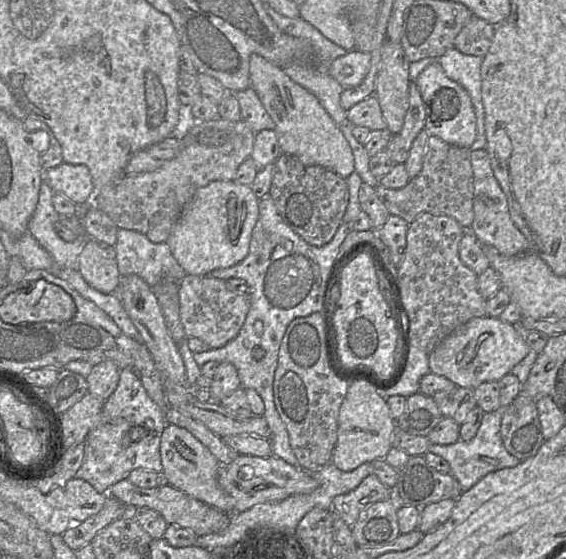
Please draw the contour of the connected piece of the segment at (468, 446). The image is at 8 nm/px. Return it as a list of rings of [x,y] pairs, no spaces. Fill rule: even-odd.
[[[502,410],[487,412],[483,416],[477,434],[470,441],[458,440],[449,445],[431,443],[428,446],[428,452],[442,457],[449,463],[450,473],[460,484],[462,492],[469,490],[488,473],[515,467],[521,462],[518,458],[511,455],[503,444],[500,434],[501,419]]]

